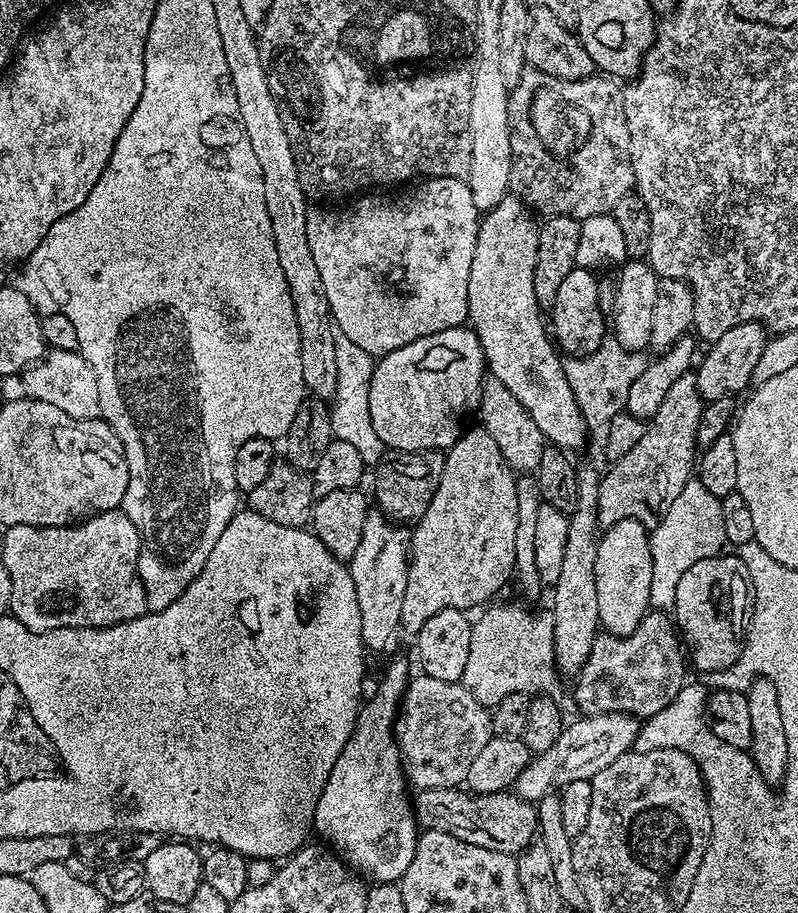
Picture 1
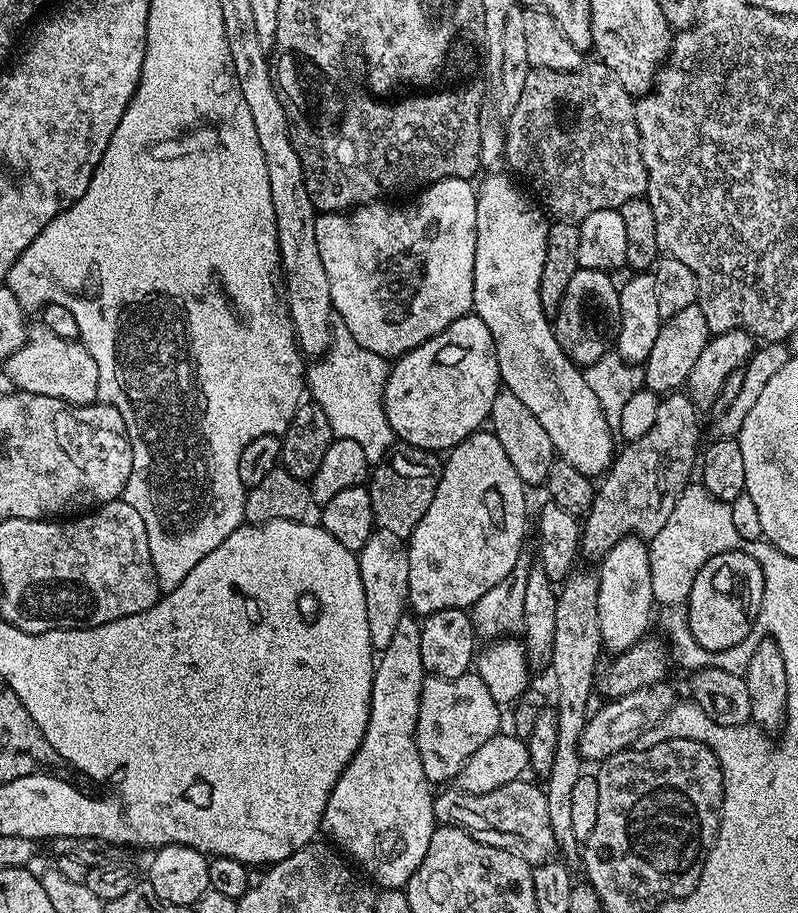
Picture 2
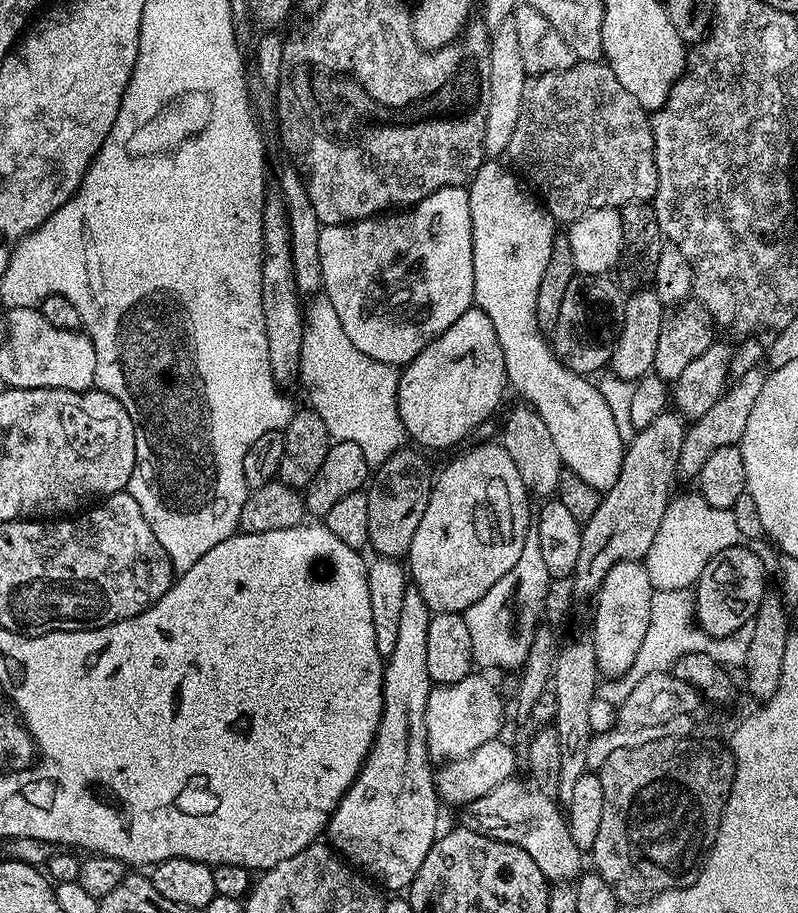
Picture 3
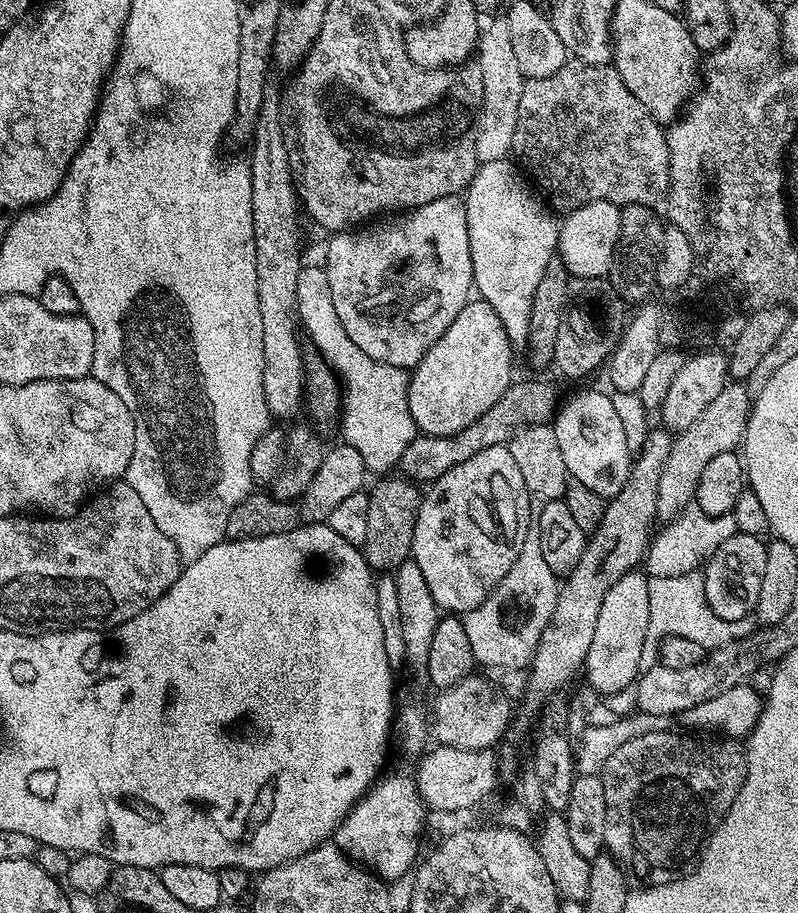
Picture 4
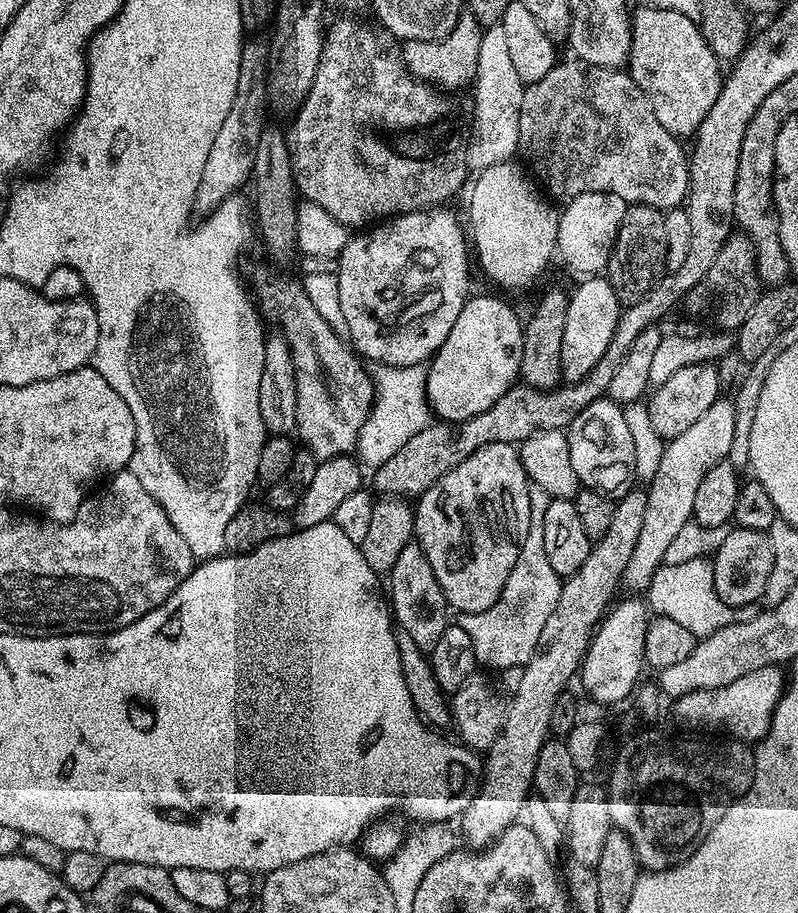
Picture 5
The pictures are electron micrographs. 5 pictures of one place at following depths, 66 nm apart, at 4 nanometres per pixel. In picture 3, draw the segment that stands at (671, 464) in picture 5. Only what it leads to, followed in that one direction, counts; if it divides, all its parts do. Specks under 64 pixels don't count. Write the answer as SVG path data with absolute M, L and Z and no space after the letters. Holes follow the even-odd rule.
M756 367L747 371L745 375L738 378L722 395L702 418L691 421L687 425L684 442L682 444L682 454L680 455L679 475L699 477L702 466L706 466L706 458L714 454L721 446L739 445L742 434L746 434L746 422L750 418L750 410L754 410L754 402L758 399L758 394L762 394L762 386L766 379L766 372L763 367Z

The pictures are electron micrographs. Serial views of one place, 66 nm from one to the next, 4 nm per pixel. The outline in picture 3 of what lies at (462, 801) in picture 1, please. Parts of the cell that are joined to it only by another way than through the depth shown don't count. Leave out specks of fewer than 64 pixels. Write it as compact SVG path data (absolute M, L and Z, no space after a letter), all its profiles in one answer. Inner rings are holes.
M513 778L499 783L490 794L482 795L463 807L461 823L476 833L516 845L530 854L542 874L550 882L570 882L577 879L582 866L583 851L570 837L565 813L559 803L538 788Z

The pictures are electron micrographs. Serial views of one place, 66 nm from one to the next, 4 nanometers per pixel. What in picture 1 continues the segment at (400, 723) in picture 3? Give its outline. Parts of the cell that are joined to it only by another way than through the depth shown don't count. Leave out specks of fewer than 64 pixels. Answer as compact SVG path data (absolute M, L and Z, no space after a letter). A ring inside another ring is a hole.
M392 660L380 685L376 688L372 700L365 699L356 715L356 725L352 736L346 742L342 754L338 754L338 762L334 762L334 770L330 770L330 778L326 778L326 786L318 798L318 806L314 810L315 835L320 835L342 857L349 868L361 877L378 884L395 884L406 874L406 866L414 859L418 825L413 812L413 801L410 799L409 785L406 783L406 769L402 763L402 753L398 736L394 729L402 712L404 693L408 690L410 671L404 660Z

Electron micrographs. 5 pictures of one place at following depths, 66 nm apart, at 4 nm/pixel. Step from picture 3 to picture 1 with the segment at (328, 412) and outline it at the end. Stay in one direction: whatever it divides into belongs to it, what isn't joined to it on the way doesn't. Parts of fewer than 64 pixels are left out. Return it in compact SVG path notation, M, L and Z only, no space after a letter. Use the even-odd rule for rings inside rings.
M337 331L338 342L338 386L336 395L330 401L332 410L332 434L335 439L350 442L362 454L365 466L375 466L384 457L385 447L370 416L370 388L376 360L362 346L354 346L346 334Z

